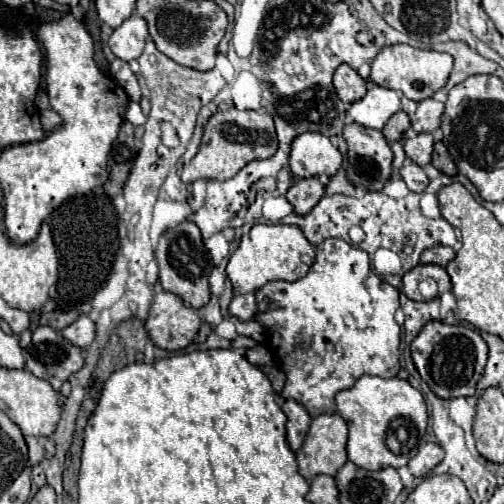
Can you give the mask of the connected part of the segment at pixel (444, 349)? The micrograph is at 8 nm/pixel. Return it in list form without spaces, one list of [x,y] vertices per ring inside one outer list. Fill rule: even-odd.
[[[429,322],[411,342],[411,358],[427,382],[427,386],[439,398],[455,398],[455,396],[473,396],[477,380],[483,374],[487,362],[487,344],[467,326],[449,326],[445,322]]]

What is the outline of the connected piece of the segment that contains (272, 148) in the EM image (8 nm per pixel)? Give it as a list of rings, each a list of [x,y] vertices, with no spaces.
[[[229,110],[213,112],[203,124],[203,140],[195,158],[181,168],[183,182],[195,182],[199,178],[211,180],[229,180],[233,178],[247,162],[271,158],[277,152],[277,134],[273,118],[267,112],[257,110]]]

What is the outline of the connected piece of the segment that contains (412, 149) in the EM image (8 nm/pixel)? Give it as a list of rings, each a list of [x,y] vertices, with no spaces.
[[[415,134],[405,140],[405,154],[419,166],[427,166],[431,162],[431,152],[433,152],[433,136],[431,134]]]

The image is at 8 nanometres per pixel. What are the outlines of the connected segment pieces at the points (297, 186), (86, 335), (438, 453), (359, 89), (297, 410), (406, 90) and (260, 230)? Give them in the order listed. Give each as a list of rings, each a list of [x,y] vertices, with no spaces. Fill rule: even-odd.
[[[313,176],[313,178],[295,180],[293,186],[287,190],[287,200],[293,206],[295,214],[305,216],[305,212],[309,212],[309,208],[313,208],[313,204],[317,204],[317,200],[321,200],[323,194],[325,194],[325,188]]]
[[[79,316],[61,332],[61,336],[65,336],[65,340],[69,340],[71,344],[77,344],[79,348],[87,350],[95,338],[95,324],[87,316]]]
[[[427,442],[427,444],[421,444],[417,454],[409,460],[409,470],[415,478],[423,478],[427,476],[441,460],[443,460],[445,452],[439,444],[433,444],[433,442]]]
[[[341,64],[335,70],[333,86],[335,86],[337,96],[343,102],[347,102],[347,104],[353,104],[353,102],[361,100],[361,96],[365,96],[365,92],[367,92],[365,80],[351,66],[347,66],[347,64]]]
[[[285,400],[285,404],[281,408],[287,416],[287,444],[293,452],[297,452],[305,440],[311,418],[305,412],[305,408],[301,404],[297,404],[295,400]]]
[[[393,44],[393,46],[385,46],[373,58],[369,80],[379,86],[387,86],[391,90],[397,90],[403,96],[419,102],[419,100],[431,98],[439,88],[445,86],[445,82],[451,74],[451,68],[453,68],[453,58],[445,52],[421,50],[421,48],[413,48],[409,44]]]
[[[255,224],[249,230],[249,234],[241,238],[239,248],[231,254],[227,262],[227,276],[231,280],[233,292],[249,294],[249,292],[257,292],[271,280],[285,280],[285,282],[299,280],[303,274],[307,274],[313,260],[315,260],[313,246],[307,242],[307,238],[297,226]],[[301,256],[307,256],[307,264],[301,262]]]

